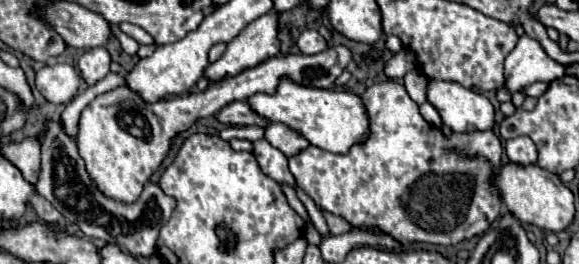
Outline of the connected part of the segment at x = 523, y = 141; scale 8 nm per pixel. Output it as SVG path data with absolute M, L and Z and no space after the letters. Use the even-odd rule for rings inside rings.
M517 136L513 140L505 142L505 152L511 162L515 164L535 164L537 162L537 150L529 136Z

